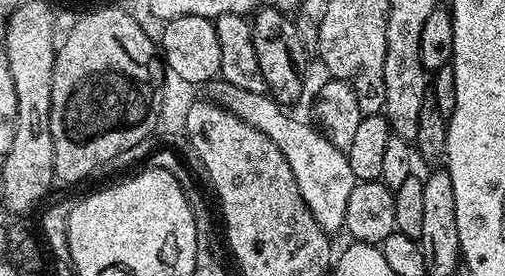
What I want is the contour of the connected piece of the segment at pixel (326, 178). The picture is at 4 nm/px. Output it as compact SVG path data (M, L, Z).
M222 80L212 81L209 89L209 98L214 105L236 114L238 118L245 120L245 124L253 124L257 132L265 132L265 136L269 136L269 140L273 140L273 144L281 148L281 156L285 156L289 169L297 180L297 192L301 192L301 200L305 200L319 227L328 236L335 236L338 230L342 231L345 227L345 207L349 205L349 192L353 192L357 181L353 176L353 168L349 168L345 150L331 143L323 131L311 122L312 127L309 123L286 114L283 111L286 109L268 93L249 92Z

